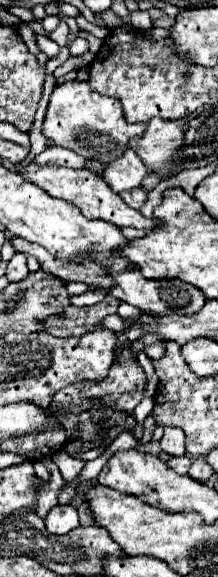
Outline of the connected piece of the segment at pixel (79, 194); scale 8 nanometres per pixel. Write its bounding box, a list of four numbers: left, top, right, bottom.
[17,163,157,229]

